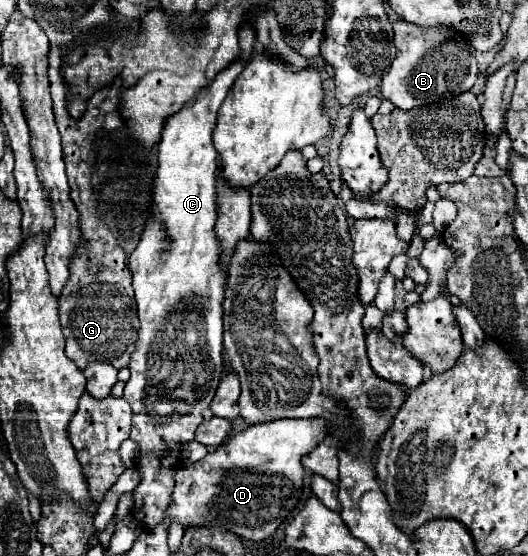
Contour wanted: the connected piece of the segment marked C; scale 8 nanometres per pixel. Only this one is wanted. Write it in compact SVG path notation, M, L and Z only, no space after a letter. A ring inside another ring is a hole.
M248 18L238 28L238 40L240 40L240 56L232 60L226 70L222 70L208 86L200 88L200 92L188 100L176 114L168 116L164 122L162 138L158 142L160 154L158 154L158 170L156 170L156 182L154 182L154 216L146 224L142 232L142 240L138 242L136 250L128 258L128 266L134 274L132 286L136 294L138 304L138 318L140 318L140 330L136 348L130 358L130 380L124 388L124 398L134 410L134 424L130 430L130 440L134 440L140 448L136 458L136 470L140 472L140 484L136 490L142 492L144 504L140 508L140 520L144 524L160 524L164 518L164 510L170 504L170 494L174 488L174 472L176 466L168 464L166 460L178 460L182 454L182 448L194 440L194 432L198 424L204 420L202 410L208 408L212 402L220 374L222 374L222 300L224 300L224 272L218 268L218 240L214 234L214 222L216 222L216 168L218 168L218 154L212 144L212 134L218 120L218 108L224 102L232 82L236 76L244 70L248 58L254 52L256 42L256 30L252 20ZM164 236L172 238L170 250L166 252ZM148 380L180 380L180 388L190 390L190 394L196 394L194 398L186 398L184 410L160 416L152 410L154 394L160 394L156 388L148 388Z

